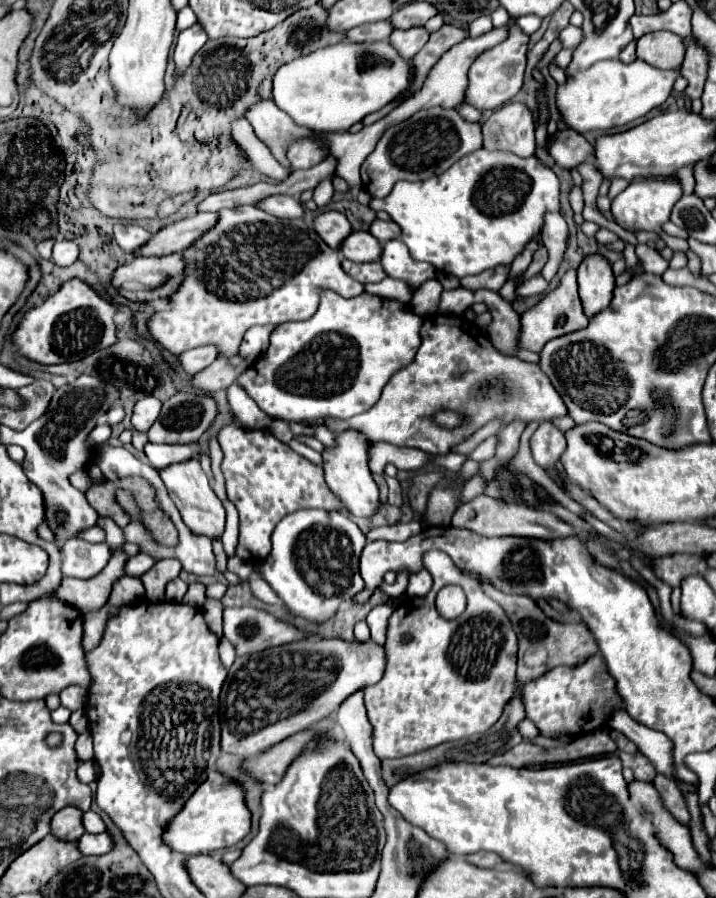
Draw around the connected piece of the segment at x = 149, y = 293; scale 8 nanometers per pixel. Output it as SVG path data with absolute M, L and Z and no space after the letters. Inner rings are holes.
M137 256L131 264L123 264L113 274L113 286L129 300L151 302L169 298L183 282L183 256Z

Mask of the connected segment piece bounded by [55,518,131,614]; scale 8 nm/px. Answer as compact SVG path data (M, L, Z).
M99 518L97 524L107 532L105 542L113 550L113 560L107 564L107 568L101 574L97 574L91 580L79 580L79 578L63 576L61 586L55 590L55 596L65 600L67 604L75 604L83 614L89 610L99 610L107 604L107 596L111 594L113 580L117 580L119 576L125 574L123 572L125 562L131 558L123 550L123 544L125 544L123 530L107 518Z

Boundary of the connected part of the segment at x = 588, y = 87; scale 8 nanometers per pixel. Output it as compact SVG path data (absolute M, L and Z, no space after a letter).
M639 58L631 64L623 64L621 60L603 60L575 76L567 76L565 84L557 86L555 104L561 120L579 134L619 128L661 106L669 98L677 76L679 70L659 70Z

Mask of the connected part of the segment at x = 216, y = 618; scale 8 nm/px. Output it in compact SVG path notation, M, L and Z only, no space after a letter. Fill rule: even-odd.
M207 598L205 606L203 606L203 616L205 616L205 622L207 626L211 628L211 632L215 632L219 638L221 638L221 602L217 600L211 600Z

